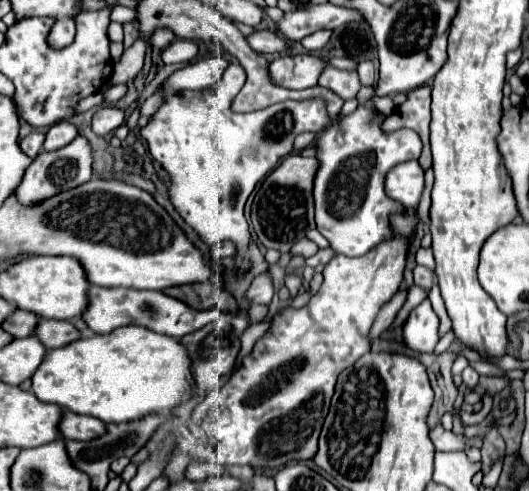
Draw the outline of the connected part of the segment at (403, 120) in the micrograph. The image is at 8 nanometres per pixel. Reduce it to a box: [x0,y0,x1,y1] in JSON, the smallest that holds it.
[382,84,432,170]

